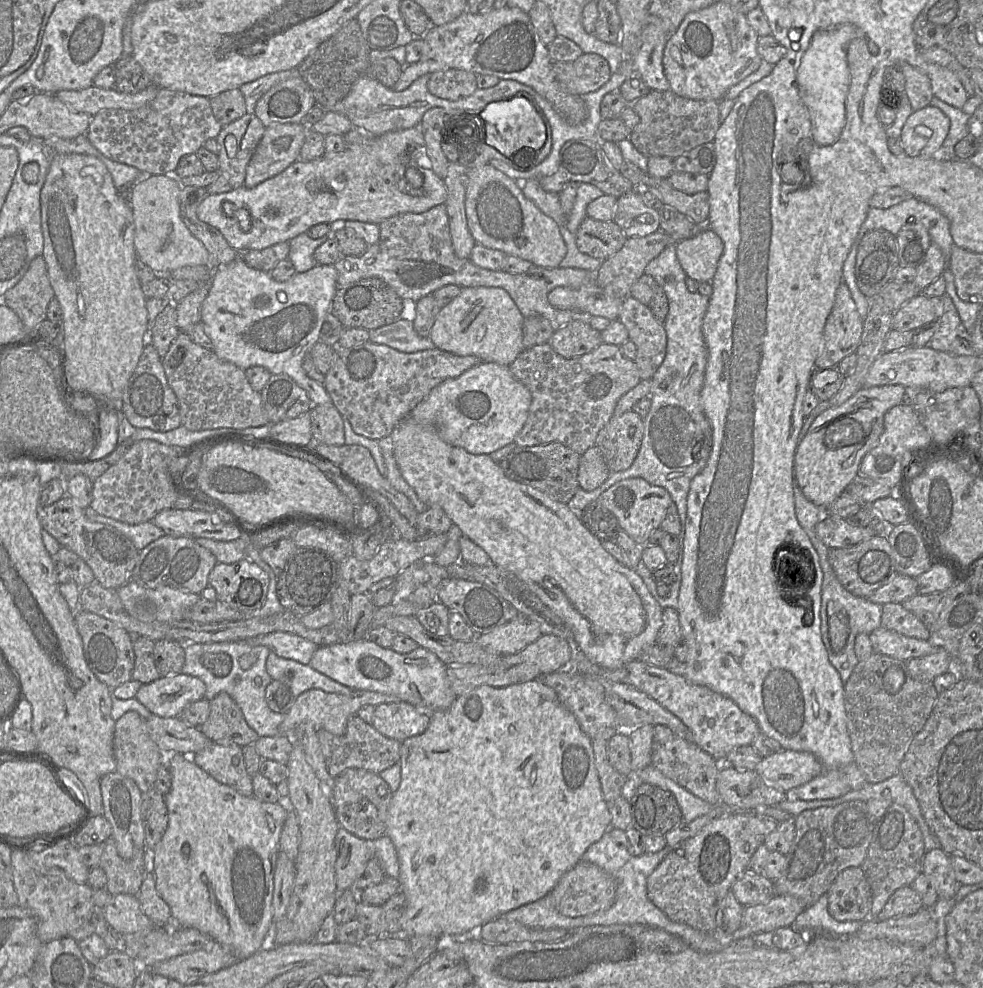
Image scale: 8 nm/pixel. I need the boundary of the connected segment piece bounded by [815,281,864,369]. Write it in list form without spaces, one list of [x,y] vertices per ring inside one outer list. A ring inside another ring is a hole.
[[[842,281],[825,323],[823,347],[815,361],[815,368],[837,366],[844,357],[855,353],[860,344],[863,328],[864,319],[857,311],[848,286]]]

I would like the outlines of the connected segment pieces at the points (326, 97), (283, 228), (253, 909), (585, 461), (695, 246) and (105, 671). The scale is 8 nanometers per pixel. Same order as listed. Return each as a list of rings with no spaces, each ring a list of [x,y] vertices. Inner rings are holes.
[[[353,18],[305,58],[298,71],[313,91],[317,106],[329,110],[347,96],[355,81],[362,76],[374,78],[387,88],[394,86],[404,67],[391,57],[371,58],[370,51],[358,21]]]
[[[419,127],[367,136],[333,157],[323,155],[312,161],[297,160],[280,174],[253,188],[242,185],[229,192],[207,194],[197,207],[197,216],[202,222],[218,229],[233,249],[245,252],[289,242],[318,224],[350,220],[379,225],[399,214],[423,213],[445,204],[447,199],[444,180],[431,169],[419,165],[420,156],[424,156],[424,145],[424,135]]]
[[[171,754],[167,758],[167,769],[171,776],[170,790],[164,795],[164,803],[168,811],[168,826],[162,839],[150,853],[150,870],[155,877],[156,892],[169,906],[171,922],[174,925],[196,929],[211,937],[214,943],[232,947],[239,959],[245,959],[266,947],[270,940],[274,873],[279,853],[280,834],[287,815],[284,802],[279,800],[277,803],[267,803],[254,796],[243,796],[230,786],[219,783],[197,766],[188,755]]]
[[[596,445],[581,455],[578,470],[578,482],[581,489],[593,491],[600,487],[609,476],[610,470]]]
[[[710,228],[701,230],[690,238],[677,242],[677,259],[688,277],[702,282],[712,282],[724,251],[722,239]]]
[[[89,611],[74,612],[77,630],[81,636],[86,663],[99,681],[114,689],[131,680],[135,654],[134,636],[115,623]]]

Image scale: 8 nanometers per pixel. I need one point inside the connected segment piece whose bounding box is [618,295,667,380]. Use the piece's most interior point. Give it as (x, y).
(648, 334)

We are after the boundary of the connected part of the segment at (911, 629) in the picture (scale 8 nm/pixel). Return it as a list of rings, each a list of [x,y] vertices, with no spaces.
[[[901,603],[882,605],[881,626],[902,635],[920,640],[933,640],[929,628]]]

